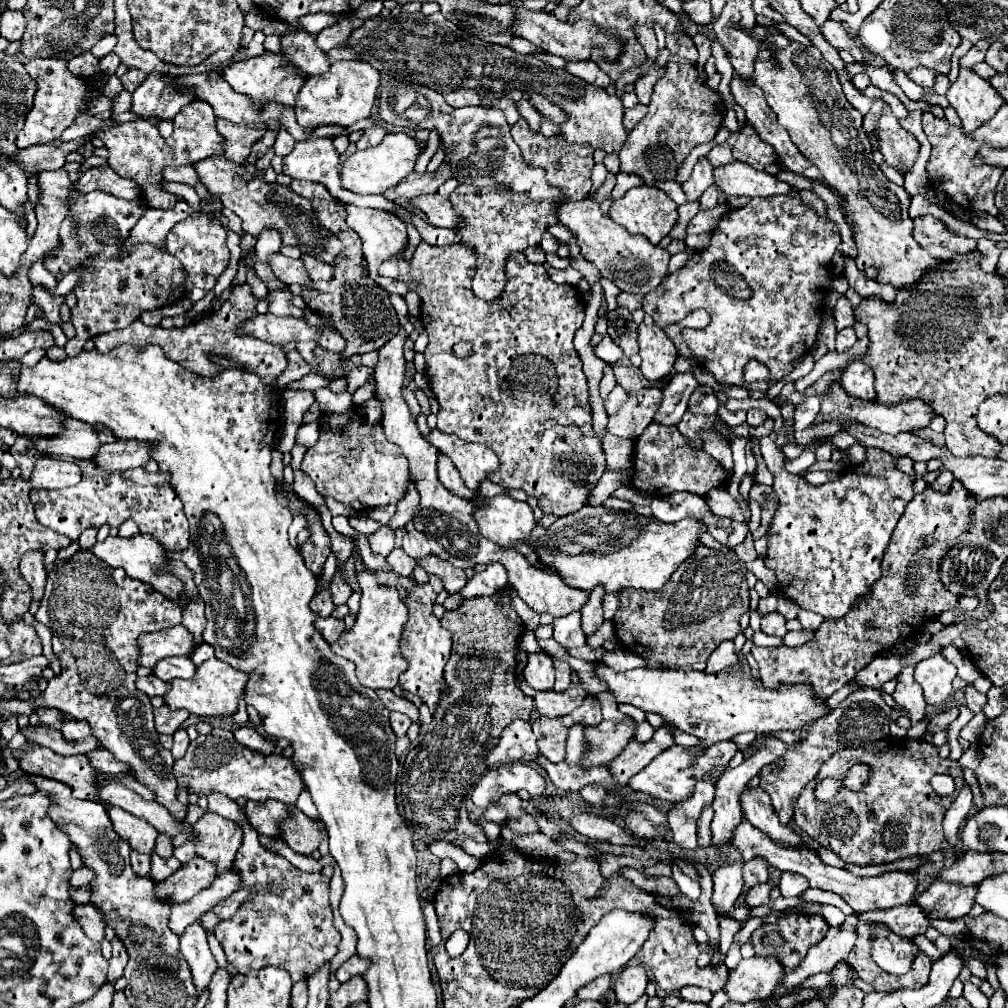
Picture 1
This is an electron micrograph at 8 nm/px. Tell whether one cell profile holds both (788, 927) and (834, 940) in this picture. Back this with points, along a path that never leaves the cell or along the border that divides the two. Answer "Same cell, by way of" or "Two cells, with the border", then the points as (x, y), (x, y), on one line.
Two cells, with the border (784, 978), (792, 975), (792, 972), (795, 972), (796, 968), (803, 964), (808, 950), (812, 946), (819, 944), (820, 940), (831, 930), (831, 927)

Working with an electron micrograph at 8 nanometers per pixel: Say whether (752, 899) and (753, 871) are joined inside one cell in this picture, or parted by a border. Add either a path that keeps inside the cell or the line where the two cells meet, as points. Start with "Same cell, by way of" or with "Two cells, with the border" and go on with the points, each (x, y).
Two cells, with the border (744, 892), (748, 891), (752, 886), (755, 886), (756, 884), (768, 883)

